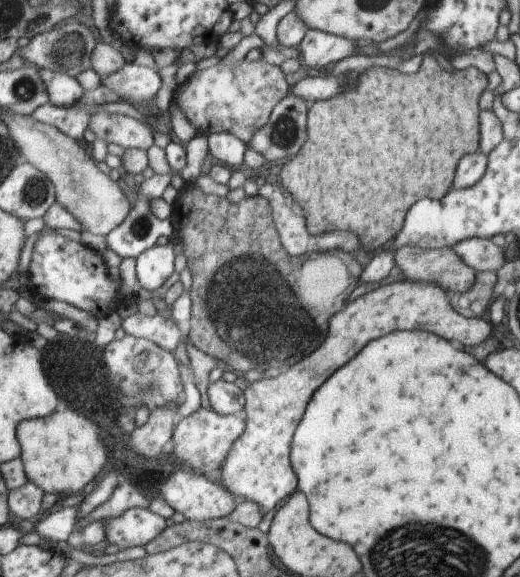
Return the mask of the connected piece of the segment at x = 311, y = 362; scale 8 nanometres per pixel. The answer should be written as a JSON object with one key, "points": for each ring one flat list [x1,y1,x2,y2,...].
{"points":[[397,281,365,293,345,303,343,309,328,319,328,333,313,353,294,363,284,372,271,373,271,379,263,378,250,383,244,390,245,403,242,415,246,426,241,437,223,462,221,477,224,487,257,503,264,514,269,513,279,501,297,491,298,477,290,462,290,445,305,407,313,394,351,357,355,357,371,339,387,335,395,329,429,329,445,341,457,347,479,345,494,332,493,323,486,316,466,318,453,309,450,294,441,285]]}

